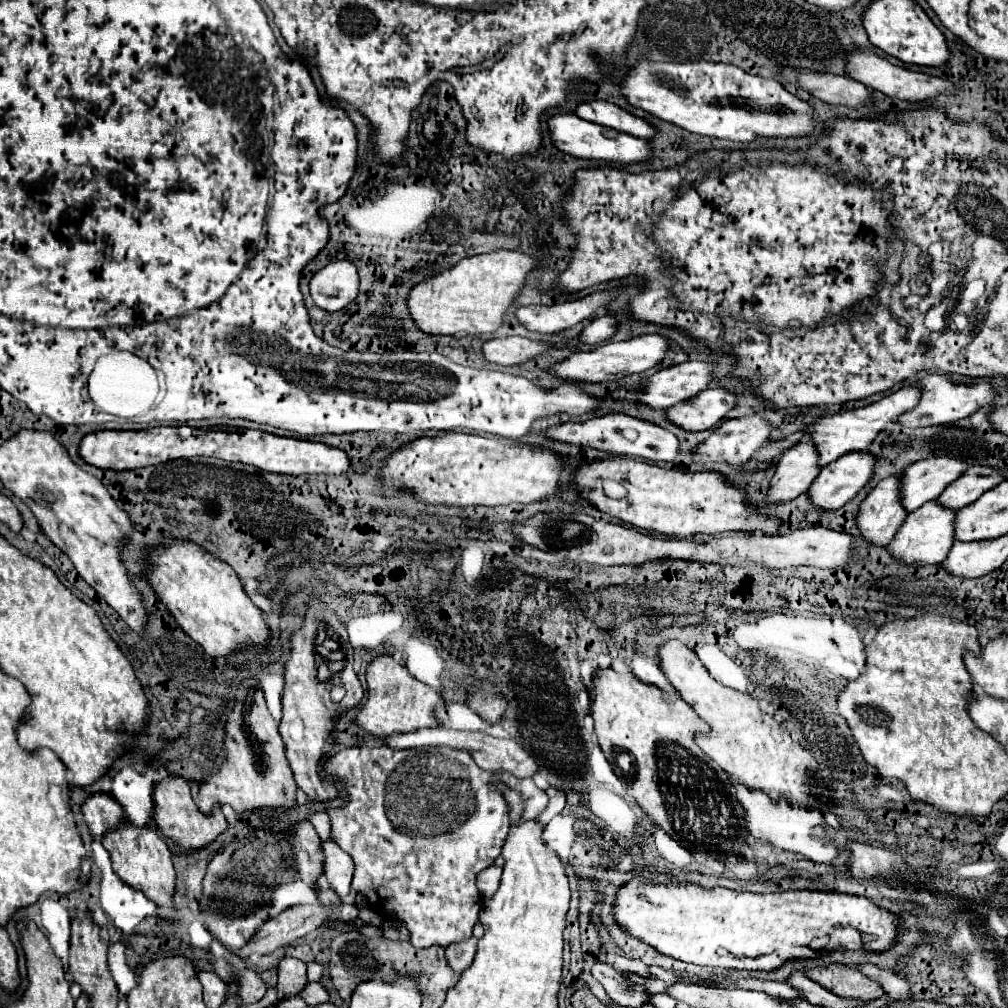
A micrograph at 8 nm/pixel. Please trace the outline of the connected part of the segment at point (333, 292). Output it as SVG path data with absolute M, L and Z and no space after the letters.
M329 263L311 279L311 297L325 311L339 311L357 297L359 275L353 263Z

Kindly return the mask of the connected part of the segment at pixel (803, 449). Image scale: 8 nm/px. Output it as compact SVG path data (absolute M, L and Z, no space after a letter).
M809 437L787 449L777 463L765 501L769 505L781 505L805 493L813 479L819 475L817 459L819 455Z

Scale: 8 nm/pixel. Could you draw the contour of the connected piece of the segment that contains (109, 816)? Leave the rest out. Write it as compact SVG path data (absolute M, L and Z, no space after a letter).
M91 795L83 805L83 817L91 829L91 833L101 839L111 829L129 821L123 807L109 795Z

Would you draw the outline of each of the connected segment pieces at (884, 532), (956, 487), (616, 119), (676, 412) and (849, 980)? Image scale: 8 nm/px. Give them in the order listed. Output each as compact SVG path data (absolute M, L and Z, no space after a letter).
M899 477L879 481L859 505L855 525L861 537L871 545L885 547L907 517L899 501L899 483Z
M973 465L959 479L955 479L951 485L947 485L945 493L941 493L935 501L947 509L961 509L965 505L971 505L977 501L985 491L993 489L1003 481L1003 475L991 467Z
M599 99L583 101L577 105L575 113L589 123L597 123L601 127L609 127L609 129L615 129L615 131L621 131L633 137L651 139L655 135L655 129L651 123L627 113L625 109L609 101L599 101Z
M709 387L703 393L665 409L667 421L683 431L705 431L715 427L727 411L735 407L737 397L721 387Z
M831 965L827 969L809 969L805 975L817 981L821 987L829 989L831 993L855 999L859 1003L877 1001L885 995L885 991L875 981L859 973L857 969L849 969L843 965Z

